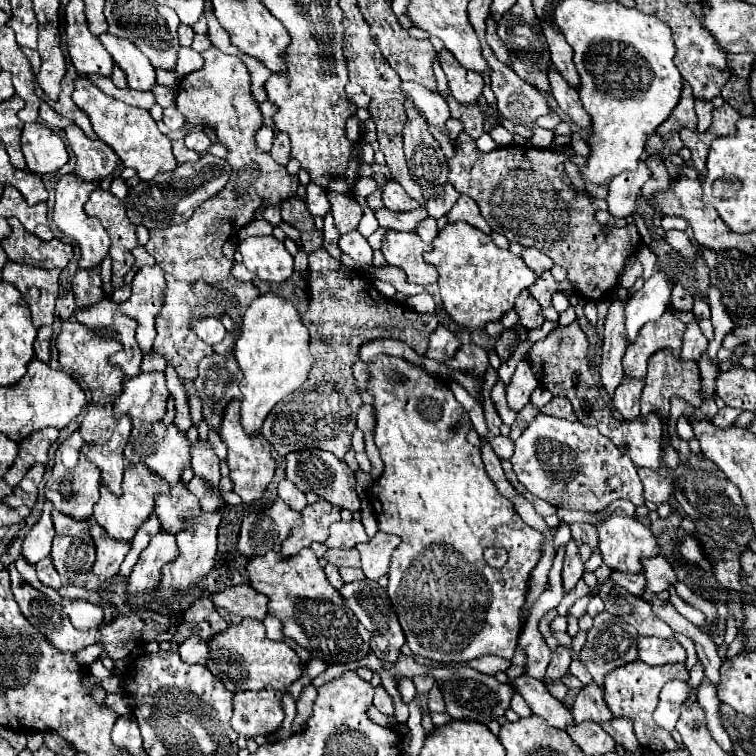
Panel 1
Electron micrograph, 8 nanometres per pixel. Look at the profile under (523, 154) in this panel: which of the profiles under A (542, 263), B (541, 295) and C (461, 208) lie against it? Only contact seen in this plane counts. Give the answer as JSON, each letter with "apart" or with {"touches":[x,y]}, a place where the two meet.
{"A":{"touches":[542,252]},"B":{"touches":[572,284]},"C":{"touches":[479,210]}}

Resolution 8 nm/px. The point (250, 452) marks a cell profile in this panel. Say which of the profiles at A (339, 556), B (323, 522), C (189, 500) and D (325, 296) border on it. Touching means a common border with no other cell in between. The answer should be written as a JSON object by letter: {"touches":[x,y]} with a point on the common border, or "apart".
{"A":"apart","B":"apart","C":"apart","D":{"touches":[267,441]}}

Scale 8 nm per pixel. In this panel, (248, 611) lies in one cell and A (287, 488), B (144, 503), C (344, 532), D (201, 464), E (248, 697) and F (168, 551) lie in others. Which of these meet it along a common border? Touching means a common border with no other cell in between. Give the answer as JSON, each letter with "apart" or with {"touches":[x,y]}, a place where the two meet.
{"A":"apart","B":"apart","C":"apart","D":"apart","E":"apart","F":"apart"}

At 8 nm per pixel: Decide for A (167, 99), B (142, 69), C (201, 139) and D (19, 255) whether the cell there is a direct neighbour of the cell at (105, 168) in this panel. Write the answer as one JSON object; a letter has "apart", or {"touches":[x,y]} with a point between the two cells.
{"A":"apart","B":"apart","C":"apart","D":"apart"}

